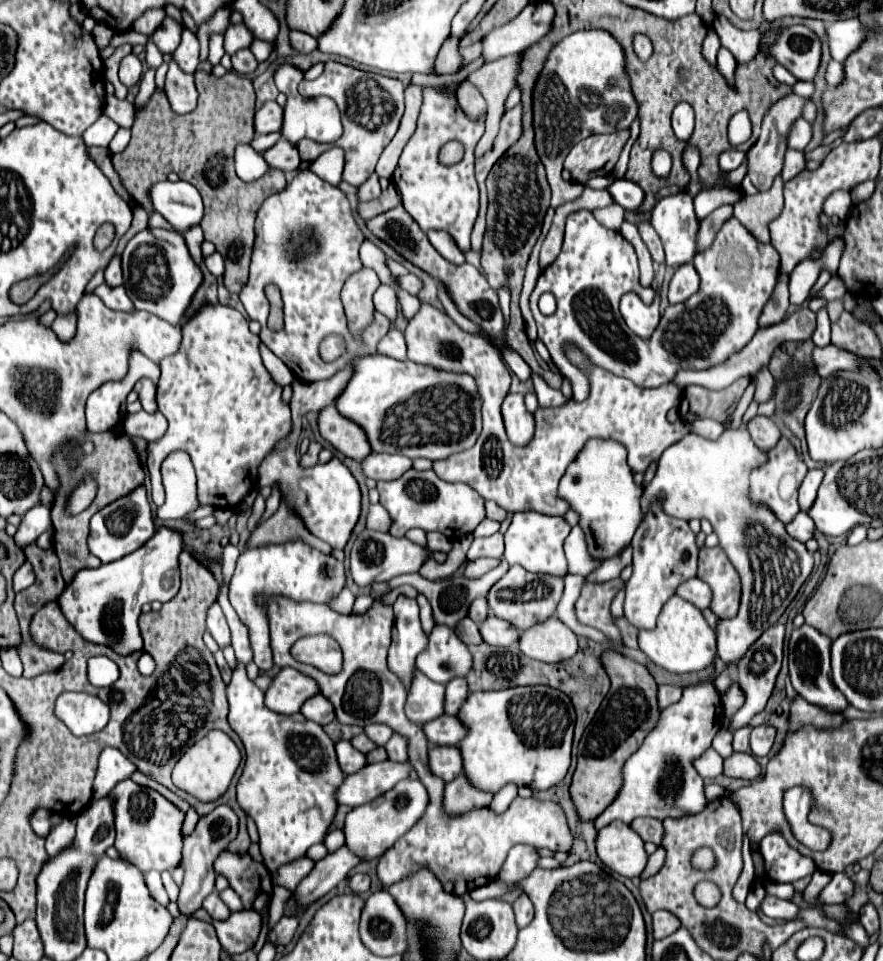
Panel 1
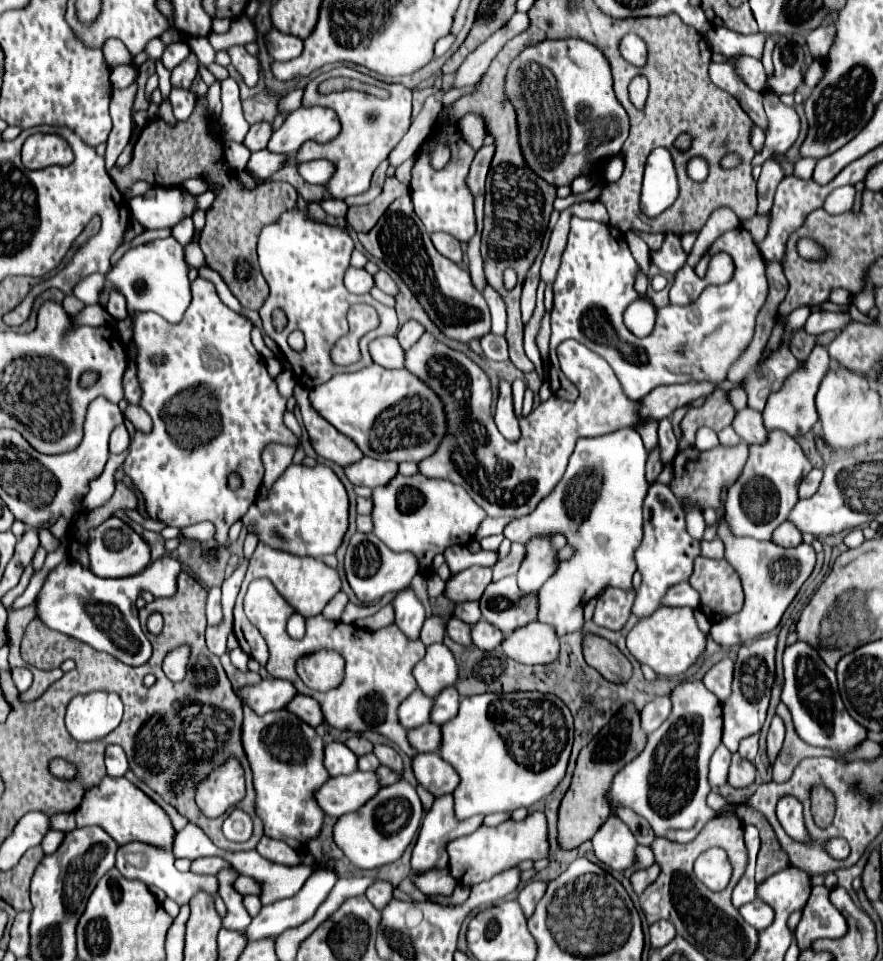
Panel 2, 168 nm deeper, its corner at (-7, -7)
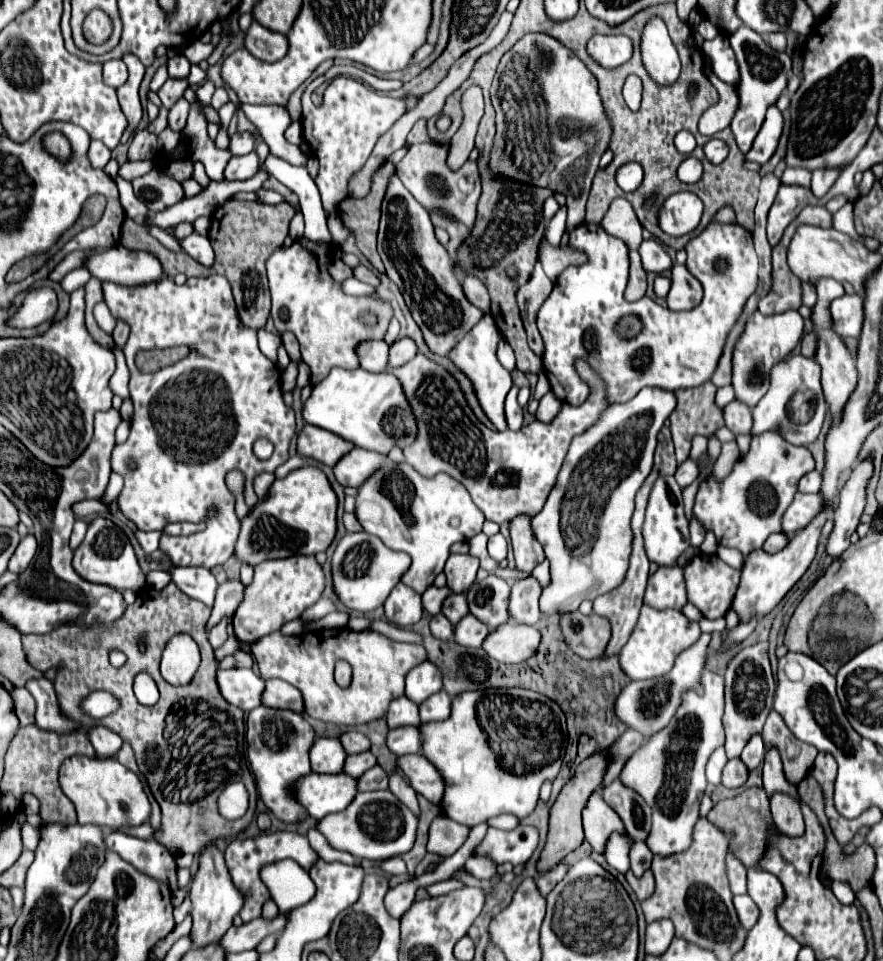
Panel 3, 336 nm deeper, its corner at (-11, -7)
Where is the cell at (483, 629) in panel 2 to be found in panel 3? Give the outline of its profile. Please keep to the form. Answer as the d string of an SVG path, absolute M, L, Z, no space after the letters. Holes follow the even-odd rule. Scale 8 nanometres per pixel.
M466 614L466 616L454 626L454 640L456 640L460 646L480 648L488 632L490 632L490 630L486 628L486 624L478 622L478 618L474 618L472 614Z

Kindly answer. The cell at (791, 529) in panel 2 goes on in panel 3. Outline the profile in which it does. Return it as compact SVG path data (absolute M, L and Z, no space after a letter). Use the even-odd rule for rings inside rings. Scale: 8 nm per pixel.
M772 534L764 544L762 544L762 550L768 552L768 554L774 554L778 550L782 550L782 546L786 546L788 542L788 536L786 534Z

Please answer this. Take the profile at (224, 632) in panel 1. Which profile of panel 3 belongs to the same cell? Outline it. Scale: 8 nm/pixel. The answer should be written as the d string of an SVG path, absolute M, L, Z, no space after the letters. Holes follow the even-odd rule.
M172 566L168 570L168 574L170 574L172 582L184 594L188 594L190 598L196 598L212 608L218 582L210 570L196 568L196 566Z

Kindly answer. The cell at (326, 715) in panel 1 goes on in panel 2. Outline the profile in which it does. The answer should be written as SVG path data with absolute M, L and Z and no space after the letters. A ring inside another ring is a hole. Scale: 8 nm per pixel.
M298 694L298 698L294 698L294 702L290 702L288 710L298 714L298 718L302 718L304 722L308 722L314 728L324 724L324 714L320 710L320 704L314 698L310 698L310 696Z

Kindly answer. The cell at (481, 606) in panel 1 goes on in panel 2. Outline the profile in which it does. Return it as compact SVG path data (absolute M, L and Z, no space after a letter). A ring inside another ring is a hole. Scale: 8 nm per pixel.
M462 602L462 604L456 606L454 616L460 618L460 620L464 620L464 622L468 622L468 624L474 624L474 622L478 622L482 618L480 604L478 602Z

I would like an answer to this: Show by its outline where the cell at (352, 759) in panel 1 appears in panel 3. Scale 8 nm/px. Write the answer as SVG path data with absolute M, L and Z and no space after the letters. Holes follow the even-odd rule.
M316 738L308 756L312 772L318 774L338 774L342 772L342 762L346 760L346 752L342 750L338 738Z

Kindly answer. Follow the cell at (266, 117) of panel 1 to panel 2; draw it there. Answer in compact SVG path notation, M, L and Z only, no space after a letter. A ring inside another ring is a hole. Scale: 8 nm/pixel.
M258 122L258 124L250 126L250 132L246 134L246 142L244 142L244 146L250 148L252 152L256 152L256 150L264 150L264 148L268 146L272 134L274 134L274 128L272 128L270 122Z

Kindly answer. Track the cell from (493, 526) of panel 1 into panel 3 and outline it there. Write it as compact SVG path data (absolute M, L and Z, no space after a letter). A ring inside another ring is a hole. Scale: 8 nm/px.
M496 534L488 540L488 554L496 562L502 562L506 558L506 548L508 548L508 544L506 544L506 538L502 534Z

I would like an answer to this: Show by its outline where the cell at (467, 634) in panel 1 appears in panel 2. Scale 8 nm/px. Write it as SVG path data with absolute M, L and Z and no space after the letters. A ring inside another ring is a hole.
M452 618L450 620L450 626L446 630L448 630L448 636L454 642L458 642L462 646L474 646L472 644L472 638L470 638L470 624L466 624L466 622L458 620L458 618Z

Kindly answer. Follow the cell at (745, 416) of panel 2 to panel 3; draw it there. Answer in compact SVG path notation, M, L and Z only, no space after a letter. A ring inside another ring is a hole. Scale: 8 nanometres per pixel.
M738 400L726 404L722 408L726 428L730 428L734 434L750 434L750 408Z

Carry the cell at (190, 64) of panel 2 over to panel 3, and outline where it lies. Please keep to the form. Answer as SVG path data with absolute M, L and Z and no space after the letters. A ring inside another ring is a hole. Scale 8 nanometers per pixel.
M168 78L164 82L164 86L158 90L158 96L162 100L162 106L170 110L176 104L176 100L182 98L182 94L184 94L186 88L188 88L188 82L186 80L172 80L172 78Z

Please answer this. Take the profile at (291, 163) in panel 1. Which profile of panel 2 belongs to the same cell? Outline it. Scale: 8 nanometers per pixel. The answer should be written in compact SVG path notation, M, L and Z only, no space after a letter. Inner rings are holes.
M260 150L260 152L254 152L248 160L248 166L246 170L254 176L260 176L260 178L270 178L274 176L276 172L280 172L286 164L288 164L290 156L288 154L274 154L270 150Z

